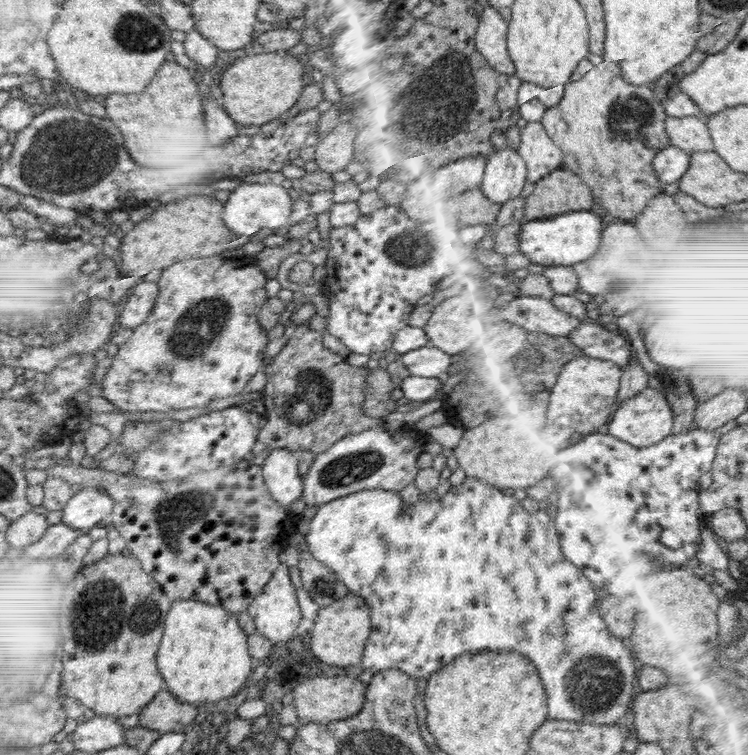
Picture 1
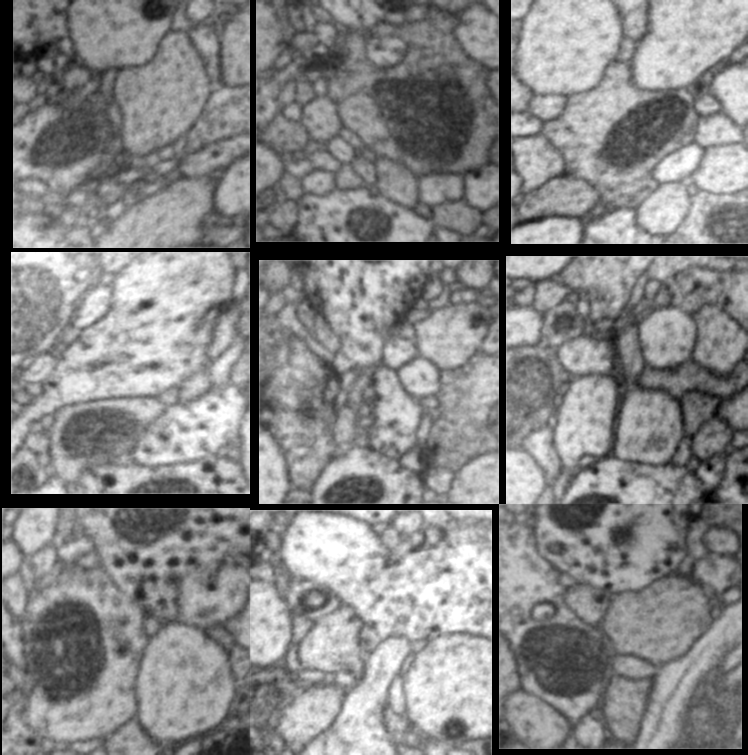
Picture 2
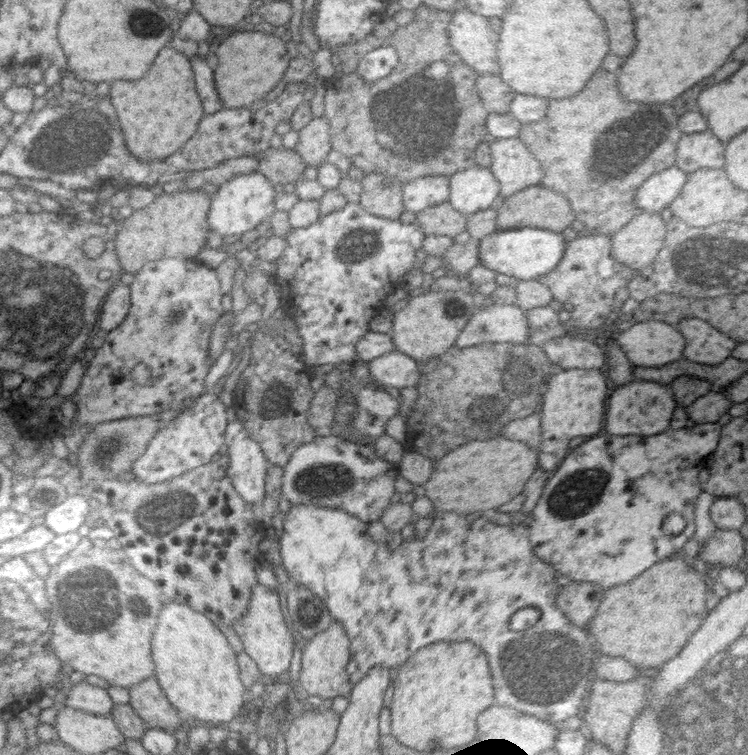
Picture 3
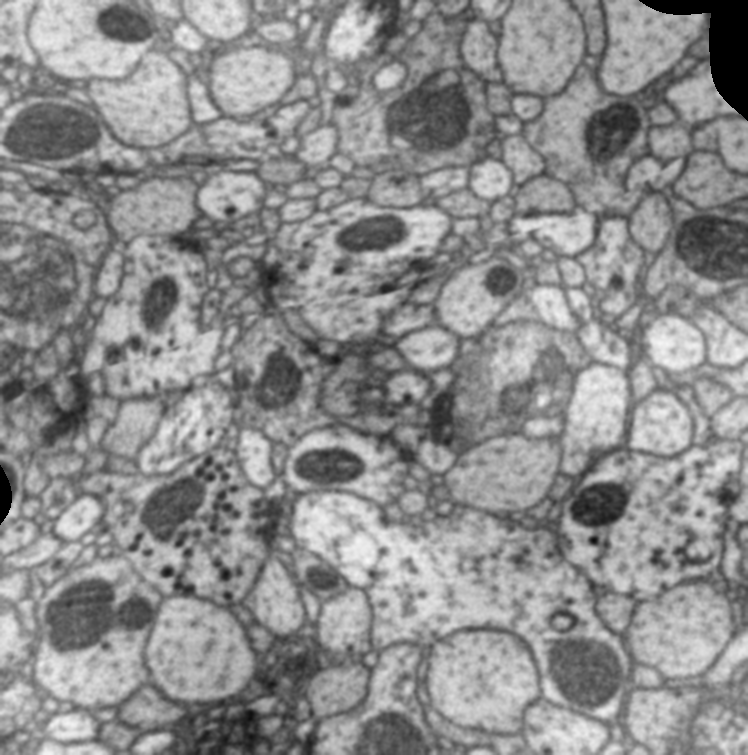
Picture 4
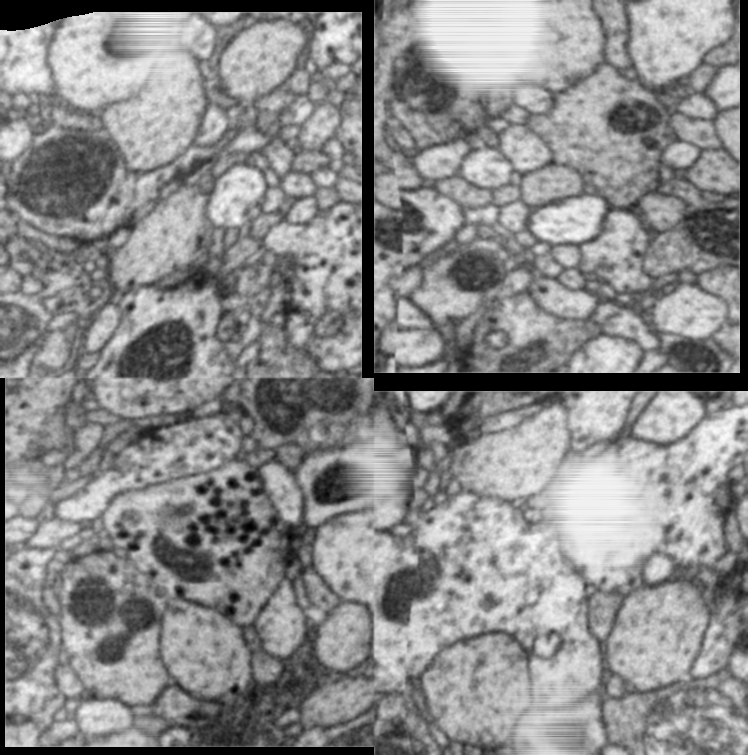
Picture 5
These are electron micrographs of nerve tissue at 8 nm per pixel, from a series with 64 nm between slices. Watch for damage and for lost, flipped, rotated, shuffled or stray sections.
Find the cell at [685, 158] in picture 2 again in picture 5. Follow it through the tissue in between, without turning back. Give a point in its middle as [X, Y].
[678, 156]

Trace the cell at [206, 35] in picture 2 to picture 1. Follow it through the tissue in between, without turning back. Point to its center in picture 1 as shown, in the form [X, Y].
[222, 126]

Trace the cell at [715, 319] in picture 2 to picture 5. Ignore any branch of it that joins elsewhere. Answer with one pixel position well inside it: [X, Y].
[723, 282]

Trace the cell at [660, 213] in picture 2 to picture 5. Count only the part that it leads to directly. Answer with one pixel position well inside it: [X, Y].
[662, 209]

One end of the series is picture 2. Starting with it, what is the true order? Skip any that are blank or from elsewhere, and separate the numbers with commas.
2, 3, 4, 1, 5

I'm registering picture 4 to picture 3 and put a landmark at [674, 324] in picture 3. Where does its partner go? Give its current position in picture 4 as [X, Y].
[690, 320]

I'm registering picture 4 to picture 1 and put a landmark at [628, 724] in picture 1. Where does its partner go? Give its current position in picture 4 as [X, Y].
[621, 718]

